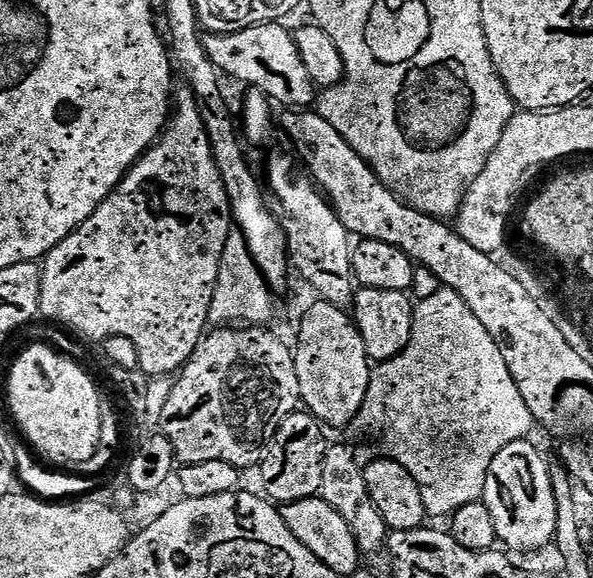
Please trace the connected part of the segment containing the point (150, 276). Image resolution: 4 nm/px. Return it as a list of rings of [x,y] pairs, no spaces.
[[[189,89],[179,90],[176,102],[172,107],[172,114],[167,122],[166,130],[162,132],[157,143],[130,168],[122,184],[109,195],[103,203],[94,210],[92,217],[78,226],[78,229],[60,245],[56,245],[45,256],[42,268],[42,309],[41,314],[87,335],[90,339],[105,341],[112,337],[128,337],[136,345],[140,353],[140,368],[147,371],[150,377],[161,374],[161,363],[170,362],[174,354],[183,351],[188,353],[197,344],[195,333],[205,332],[210,320],[210,310],[214,301],[214,294],[218,288],[218,274],[222,268],[222,254],[232,230],[232,216],[228,193],[224,189],[224,181],[220,177],[220,169],[216,169],[216,161],[212,157],[212,145],[208,141],[208,133],[204,129],[204,121],[200,117],[198,103],[194,100],[194,93]]]

